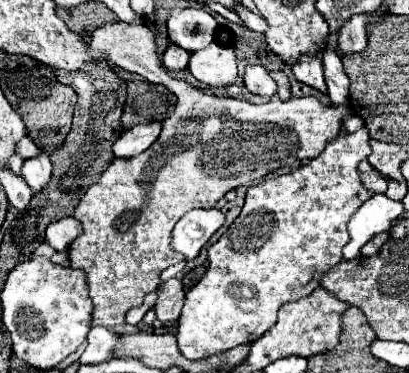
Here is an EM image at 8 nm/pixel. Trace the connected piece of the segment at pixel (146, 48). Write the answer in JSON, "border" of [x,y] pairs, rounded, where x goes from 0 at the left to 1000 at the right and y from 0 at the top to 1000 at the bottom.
{"border":[[[259,62],[225,88],[225,110],[210,126],[240,153],[254,147],[259,164],[284,180],[337,196],[372,223],[411,233],[435,265],[430,292],[401,324],[406,335],[381,383],[337,421],[274,432],[249,475],[210,512],[181,566],[181,582],[200,598],[205,625],[166,662],[171,716],[200,721],[210,732],[220,802],[230,812],[225,877],[284,877],[303,871],[308,839],[347,818],[352,791],[381,775],[391,732],[450,694],[416,662],[416,619],[445,576],[479,555],[518,560],[528,555],[533,534],[548,528],[562,507],[582,507],[611,485],[641,480],[685,448],[714,442],[719,432],[753,432],[778,421],[802,378],[826,367],[841,314],[866,303],[851,292],[851,282],[797,287],[773,260],[709,260],[704,271],[670,260],[641,282],[621,282],[592,265],[528,260],[494,239],[479,239],[455,217],[411,201],[381,142],[377,88],[352,62]]]}

